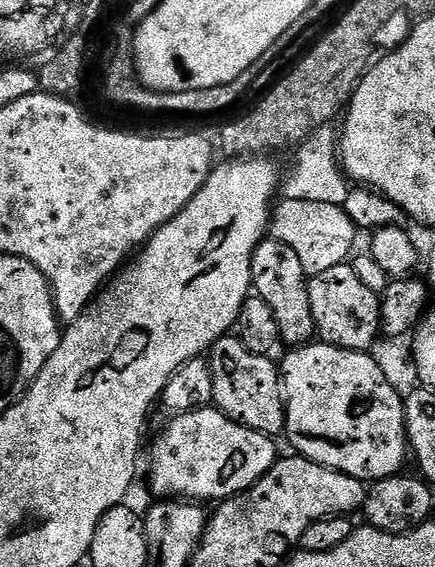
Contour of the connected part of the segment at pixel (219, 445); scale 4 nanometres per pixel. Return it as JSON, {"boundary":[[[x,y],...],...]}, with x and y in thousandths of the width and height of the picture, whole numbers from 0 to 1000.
{"boundary":[[[490,714],[460,718],[453,725],[430,725],[423,732],[400,732],[393,741],[366,764],[363,776],[345,795],[345,859],[363,877],[389,877],[400,884],[529,880],[598,848],[598,841],[614,838],[644,808],[644,797],[630,790],[632,776],[623,769],[575,760]]]}

